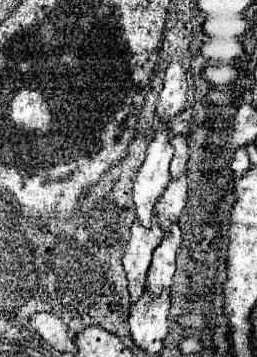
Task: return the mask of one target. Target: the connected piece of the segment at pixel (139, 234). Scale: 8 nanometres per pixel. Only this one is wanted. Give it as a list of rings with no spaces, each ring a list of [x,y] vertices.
[[[154,214],[152,224],[148,228],[142,228],[138,222],[132,224],[132,236],[126,244],[124,252],[124,270],[128,276],[128,290],[130,290],[130,302],[136,302],[136,298],[144,292],[146,272],[150,268],[150,256],[152,250],[160,244],[164,238],[164,232],[158,226],[158,214]]]

